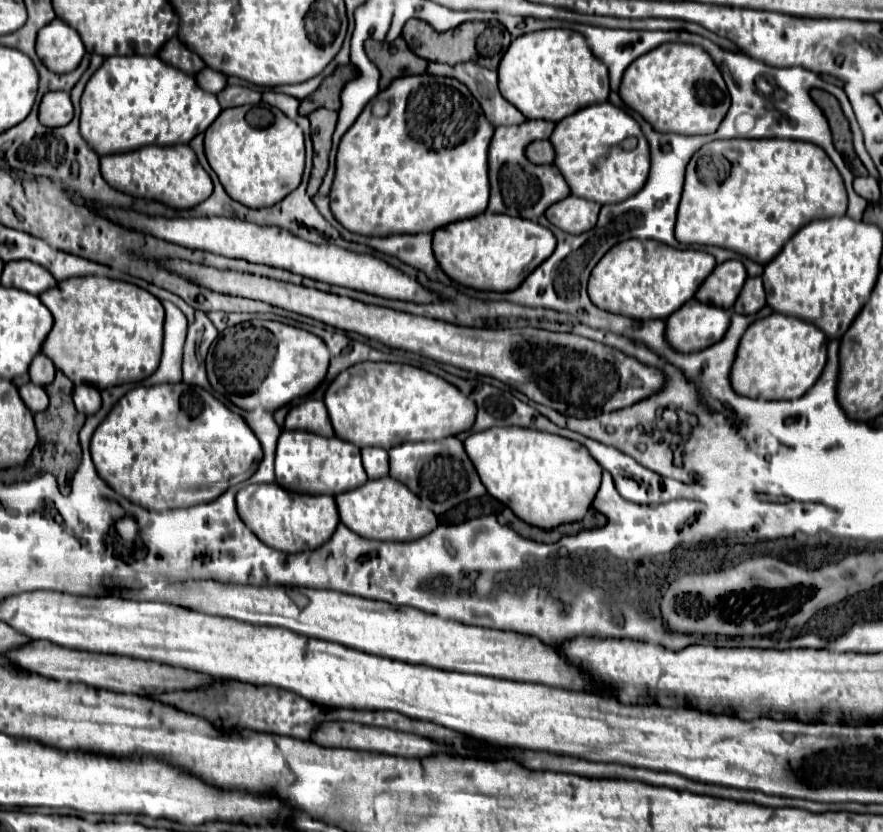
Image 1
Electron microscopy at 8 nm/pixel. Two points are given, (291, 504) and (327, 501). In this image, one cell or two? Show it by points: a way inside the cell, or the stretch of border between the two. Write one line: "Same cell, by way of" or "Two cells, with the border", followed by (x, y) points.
Same cell, by way of (298, 502)

